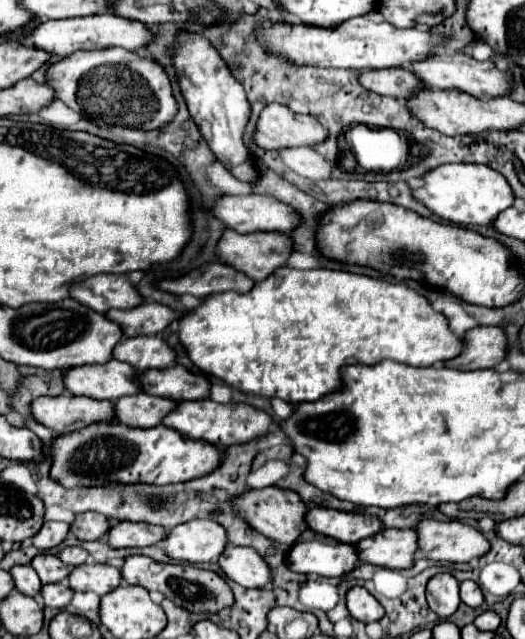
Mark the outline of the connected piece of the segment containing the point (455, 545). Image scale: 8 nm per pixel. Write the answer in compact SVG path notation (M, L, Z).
M423 520L417 526L419 554L435 562L471 562L491 550L487 538L459 520Z

